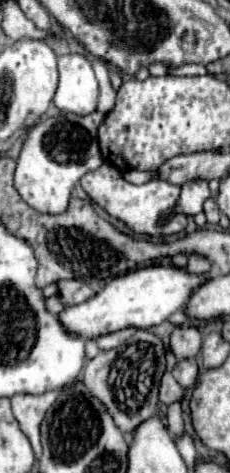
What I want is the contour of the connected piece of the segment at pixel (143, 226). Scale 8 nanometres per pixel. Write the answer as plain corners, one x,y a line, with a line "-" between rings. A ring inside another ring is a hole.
105,162
97,170
87,172
79,180
79,184
95,204
99,204
109,216
125,222
135,234
143,234
143,236
151,236
151,238
165,238
165,236
179,234
187,228
187,216
183,216
183,214
173,216
165,226
159,226
159,214
167,212
175,206
175,202
179,198
179,192
181,192
181,186
171,184
171,182
161,180
161,178
153,178
147,184
135,186
135,184
127,182
123,178
123,174
125,174
123,170

